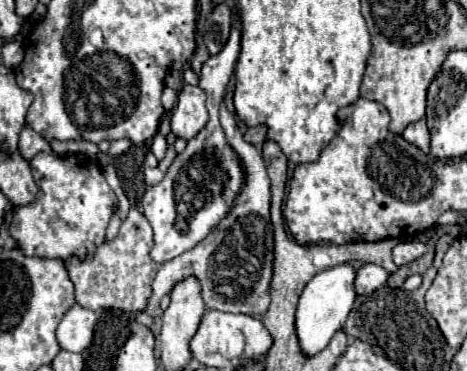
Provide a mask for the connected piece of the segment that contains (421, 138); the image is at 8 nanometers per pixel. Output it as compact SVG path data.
M418 120L418 122L412 122L404 128L402 136L410 142L410 144L416 144L418 148L422 148L422 152L430 152L430 130L426 126L426 120Z

